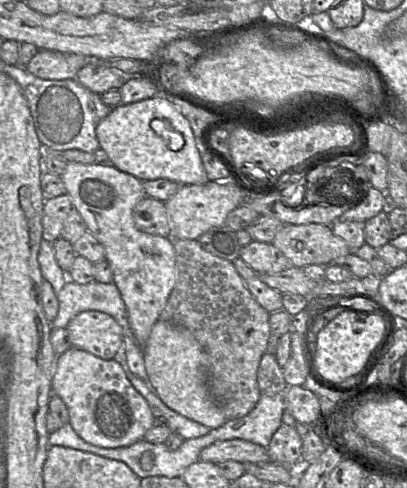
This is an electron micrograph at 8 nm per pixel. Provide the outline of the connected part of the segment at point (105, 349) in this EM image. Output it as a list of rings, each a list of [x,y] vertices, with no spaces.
[[[81,312],[68,323],[66,330],[72,347],[104,360],[112,360],[123,349],[123,330],[107,313]]]

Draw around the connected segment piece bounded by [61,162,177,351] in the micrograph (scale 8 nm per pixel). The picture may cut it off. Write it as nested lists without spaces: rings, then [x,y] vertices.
[[[68,162],[65,172],[63,173],[63,175],[61,177],[62,177],[62,181],[64,182],[65,187],[66,187],[66,194],[68,194],[70,196],[74,208],[77,209],[77,211],[80,213],[80,215],[84,219],[85,223],[88,227],[88,231],[105,248],[105,258],[108,261],[108,263],[111,267],[111,270],[113,272],[113,275],[114,275],[113,283],[117,286],[117,288],[119,289],[119,291],[121,293],[121,297],[126,305],[126,309],[129,314],[129,324],[130,324],[131,330],[132,330],[134,337],[136,338],[138,344],[142,347],[142,351],[143,351],[143,346],[146,344],[154,324],[159,320],[160,313],[164,309],[164,307],[168,301],[168,298],[169,298],[176,282],[177,282],[176,255],[175,255],[175,249],[174,249],[174,245],[173,245],[174,241],[172,238],[167,238],[167,237],[162,237],[159,235],[151,235],[151,234],[145,233],[136,227],[134,219],[133,219],[133,210],[134,210],[135,206],[145,196],[147,196],[146,192],[144,190],[144,187],[143,187],[144,181],[141,181],[137,177],[135,177],[129,173],[120,171],[119,169],[117,169],[113,165],[105,166],[105,165],[100,165],[100,164],[81,164],[81,163],[77,163],[77,162]]]

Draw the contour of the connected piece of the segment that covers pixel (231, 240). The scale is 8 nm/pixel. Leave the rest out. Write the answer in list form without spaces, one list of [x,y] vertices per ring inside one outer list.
[[[226,226],[216,227],[202,234],[197,241],[204,250],[211,254],[228,261],[234,261],[240,257],[242,248],[236,232]]]

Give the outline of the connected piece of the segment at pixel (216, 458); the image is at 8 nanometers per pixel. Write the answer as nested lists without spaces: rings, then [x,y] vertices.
[[[232,439],[204,448],[199,455],[199,461],[218,465],[225,461],[258,463],[271,461],[271,459],[267,448],[249,441]]]

